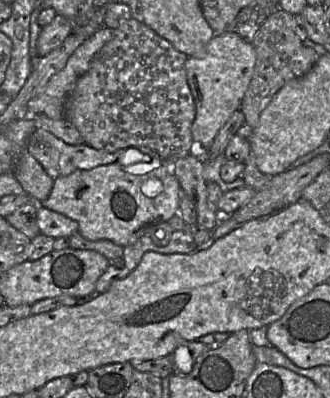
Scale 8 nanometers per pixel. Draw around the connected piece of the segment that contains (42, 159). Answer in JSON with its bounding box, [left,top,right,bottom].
[26,127,127,180]

